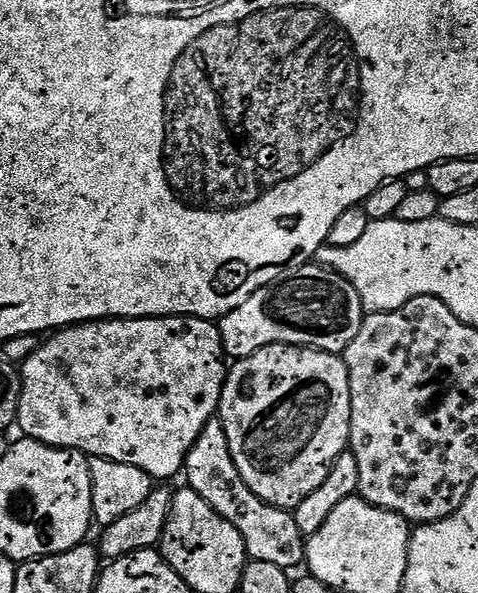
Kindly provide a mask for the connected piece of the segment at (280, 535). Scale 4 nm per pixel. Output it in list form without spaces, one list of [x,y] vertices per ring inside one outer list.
[[[211,418],[204,432],[200,432],[196,444],[192,444],[186,457],[184,478],[190,481],[187,482],[189,489],[196,491],[217,514],[232,524],[232,528],[236,528],[236,532],[240,532],[240,536],[244,536],[246,553],[253,561],[265,560],[267,564],[276,564],[288,572],[293,571],[293,566],[301,567],[305,563],[306,539],[300,528],[296,528],[293,513],[260,500],[260,496],[244,484],[232,460],[221,418]]]

